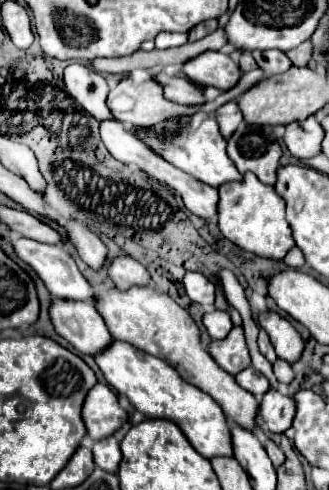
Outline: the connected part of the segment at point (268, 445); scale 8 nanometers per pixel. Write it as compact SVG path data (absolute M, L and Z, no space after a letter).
M267 439L265 441L265 449L267 449L267 455L269 455L269 459L273 461L273 465L275 467L279 467L283 461L285 461L285 455L283 455L283 451L271 441L271 439Z

